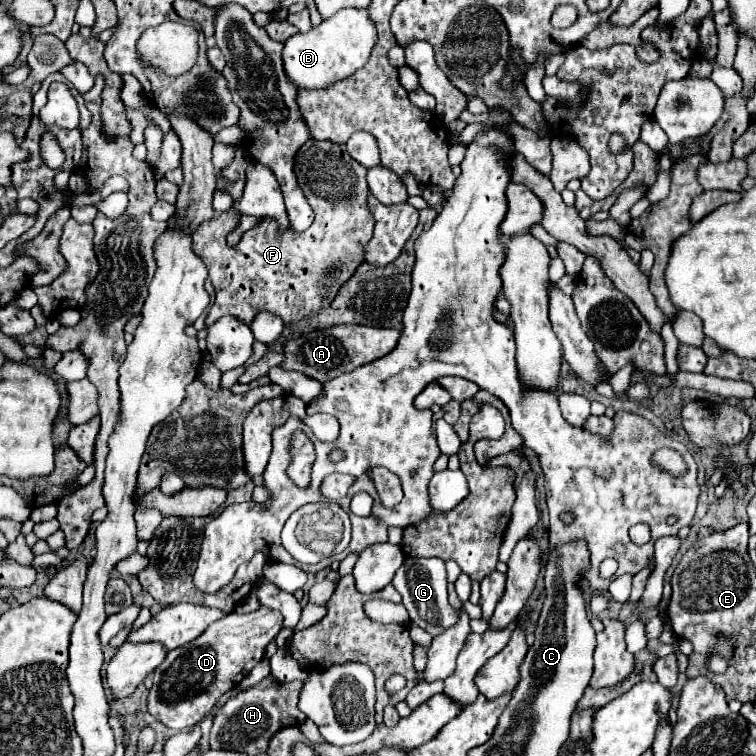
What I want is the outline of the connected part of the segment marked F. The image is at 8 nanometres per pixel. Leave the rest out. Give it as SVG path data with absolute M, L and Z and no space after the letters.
M309 139L295 155L295 175L299 179L299 187L303 189L315 213L313 225L305 229L303 233L297 233L293 229L281 231L275 219L263 217L253 229L243 233L241 241L235 247L229 247L227 233L231 233L240 221L238 217L240 215L235 210L217 215L211 223L203 223L193 233L193 251L205 263L209 271L209 279L215 287L215 303L206 317L206 327L211 326L225 315L232 315L250 325L255 315L261 311L269 311L281 317L285 325L299 323L303 317L311 317L327 309L331 301L335 299L335 295L339 293L341 285L347 283L355 275L357 267L365 263L365 247L373 235L373 217L367 207L369 187L365 179L365 167L359 165L347 153L343 143Z

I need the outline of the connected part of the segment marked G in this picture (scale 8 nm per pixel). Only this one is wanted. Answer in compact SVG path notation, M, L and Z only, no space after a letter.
M405 557L403 565L395 573L393 587L401 593L403 605L409 611L413 623L429 631L435 637L435 627L451 627L457 621L457 609L447 601L447 571L445 563L435 557Z

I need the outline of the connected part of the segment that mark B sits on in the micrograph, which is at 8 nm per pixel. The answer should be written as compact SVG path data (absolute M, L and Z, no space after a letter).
M341 9L319 27L307 33L297 33L285 41L285 73L299 89L323 89L361 69L367 63L375 41L377 29L367 9Z

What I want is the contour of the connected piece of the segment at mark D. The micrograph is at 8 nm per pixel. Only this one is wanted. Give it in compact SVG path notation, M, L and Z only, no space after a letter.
M257 609L255 613L247 613L247 615L231 613L225 615L221 621L215 621L215 625L209 625L207 631L199 635L195 641L169 651L167 659L153 673L153 687L149 691L149 713L157 721L161 721L163 725L175 731L183 731L199 723L203 715L219 701L219 697L227 693L231 687L235 687L247 675L251 663L257 665L263 659L265 647L281 631L281 623L283 623L281 613L275 613L271 609Z

